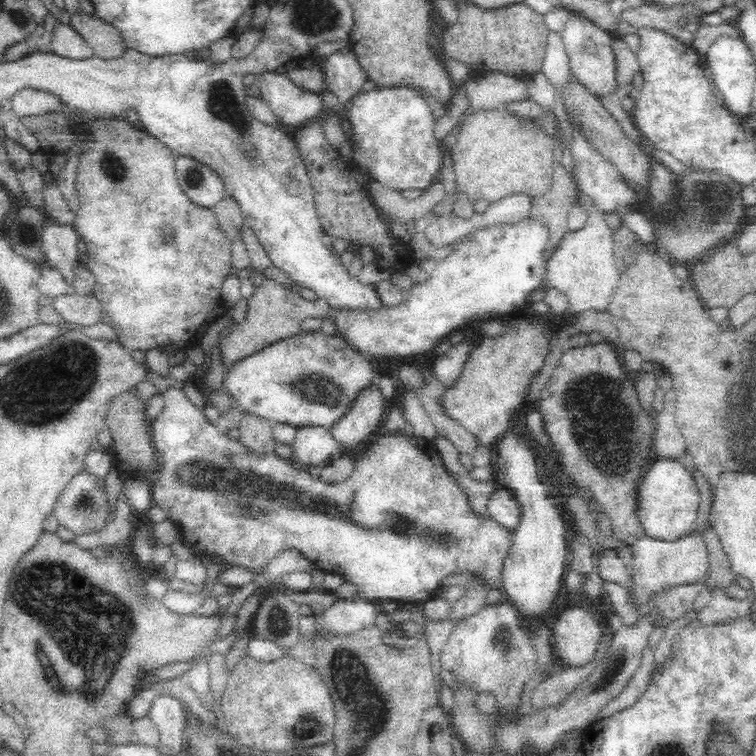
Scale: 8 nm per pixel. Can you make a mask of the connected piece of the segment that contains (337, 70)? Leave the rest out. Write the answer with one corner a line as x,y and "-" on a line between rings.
347,46
326,56
322,70
325,74
325,84
338,96
337,109
342,114
346,102
360,92
366,81
357,58

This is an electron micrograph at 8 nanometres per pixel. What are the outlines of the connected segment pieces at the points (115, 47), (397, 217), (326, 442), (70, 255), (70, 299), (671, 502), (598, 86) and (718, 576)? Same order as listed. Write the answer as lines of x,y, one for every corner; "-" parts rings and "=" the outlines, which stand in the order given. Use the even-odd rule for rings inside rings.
74,9
68,11
68,22
84,37
94,55
111,57
117,55
124,46
124,40
117,27
96,13
=
440,177
430,188
424,189
423,194
416,199
406,198
402,191
383,187
371,179
366,188
379,206
381,214
385,213
392,217
392,223
389,225
391,235
402,244
411,240
410,232
407,231
409,225
420,216
424,216
444,196
=
318,424
296,427
291,445
292,461
307,468
323,465
341,453
340,442
332,435
330,428
=
51,221
44,230
42,254
47,264
56,265
66,273
66,279
71,284
71,264
78,261
76,244
79,235
72,226
62,226
=
71,292
53,297
53,306
60,312
62,319
78,326
92,326
101,321
101,305
90,294
=
662,458
642,474
636,486
635,518
645,537
660,542
676,542
695,530
700,502
696,482
689,471
676,460
=
574,11
561,33
563,47
569,58
569,70
577,78
579,84
602,105
610,103
613,99
616,100
616,94
618,94
616,90
620,88
620,81
618,81
618,71
616,71
616,55
612,49
615,34
596,27
592,21
=
707,529
703,534
703,541
707,549
707,557
709,560
709,572
711,579
708,580
707,586
710,589
714,583
720,584
720,587
725,588
725,584
735,580
736,576
730,570
730,563
728,562
723,546
715,534

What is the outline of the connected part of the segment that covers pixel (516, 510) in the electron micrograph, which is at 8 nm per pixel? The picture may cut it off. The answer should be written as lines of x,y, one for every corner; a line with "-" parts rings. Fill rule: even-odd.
502,486
490,496
486,508
494,519
510,529
516,529
524,516
524,507
518,499
518,493

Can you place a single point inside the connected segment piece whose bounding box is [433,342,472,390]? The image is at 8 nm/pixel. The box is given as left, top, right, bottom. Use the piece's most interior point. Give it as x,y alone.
449,368

